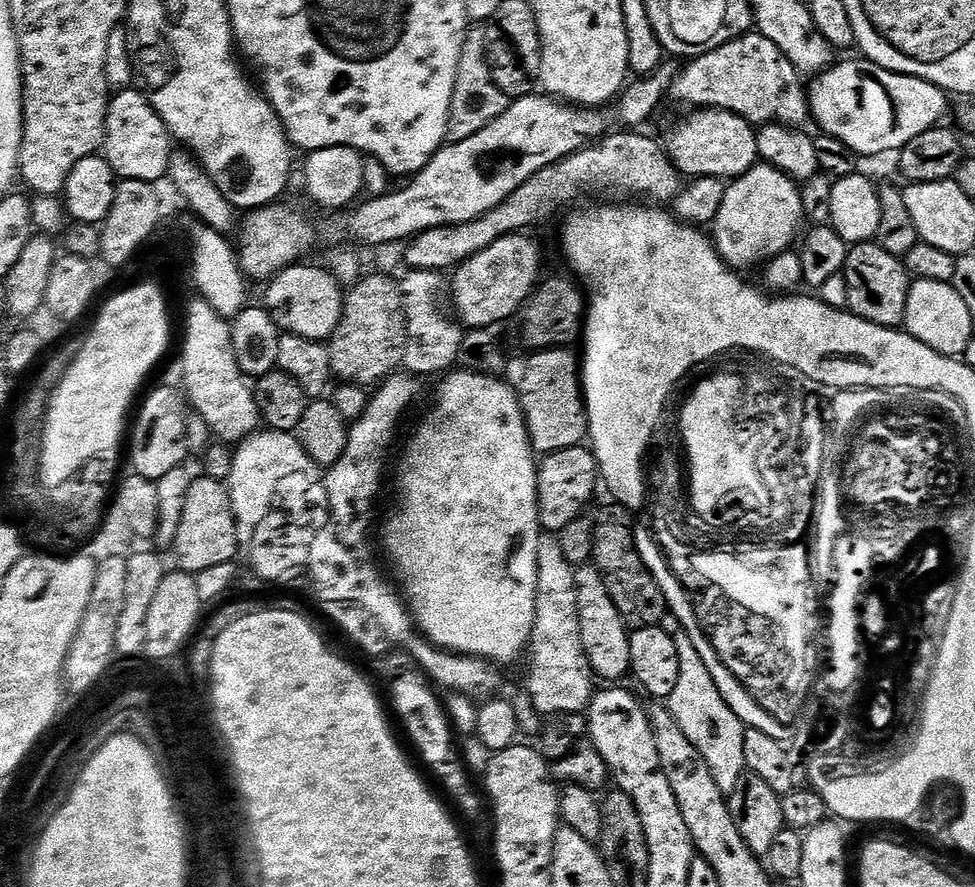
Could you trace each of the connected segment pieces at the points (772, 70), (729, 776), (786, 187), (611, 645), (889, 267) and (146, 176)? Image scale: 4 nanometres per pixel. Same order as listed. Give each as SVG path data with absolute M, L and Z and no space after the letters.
M749 34L689 59L668 87L668 96L685 100L692 110L726 108L753 126L804 126L809 123L810 109L805 81L800 80L803 80L801 73L796 71L790 58L786 58L786 54L782 54L782 50L770 42L770 38Z
M683 631L675 636L678 646L678 682L674 686L674 694L670 694L666 707L672 717L682 726L682 734L690 738L694 750L706 758L706 766L710 766L710 774L714 774L714 782L718 790L730 793L738 786L738 778L746 771L742 754L742 738L745 726L726 706L722 694L718 694L718 686L714 686L714 678L706 670L706 662L694 650L694 642Z
M757 162L746 174L728 184L722 208L710 225L710 239L729 268L744 270L740 268L763 265L797 243L802 232L800 223L806 220L800 190L797 181L774 165L763 162Z
M589 562L575 569L576 592L578 604L578 625L581 630L582 647L595 675L604 682L620 682L625 675L631 673L630 662L630 629L624 623L622 614L618 614L618 606L614 606L614 598L606 590L600 572L595 564Z
M875 242L854 244L849 247L843 273L846 278L847 311L883 328L900 328L903 325L910 277L901 257L882 250L882 246Z
M120 90L109 99L102 155L120 180L163 181L167 177L173 151L172 133L139 90Z

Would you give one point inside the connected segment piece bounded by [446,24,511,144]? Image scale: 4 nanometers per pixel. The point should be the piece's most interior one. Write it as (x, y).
(476, 101)

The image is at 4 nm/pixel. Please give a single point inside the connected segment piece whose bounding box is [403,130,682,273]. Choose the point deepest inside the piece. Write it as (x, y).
(627, 165)

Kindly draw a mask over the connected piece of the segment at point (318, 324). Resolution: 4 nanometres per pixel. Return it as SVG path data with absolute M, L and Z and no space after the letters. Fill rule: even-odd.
M297 262L288 268L283 268L282 271L277 272L267 281L266 287L268 289L264 292L262 307L268 311L270 318L280 327L281 333L298 338L310 338L311 340L327 342L334 334L335 327L338 326L338 322L342 318L346 292L341 281L337 280L327 267L315 268L312 264L304 263Z

